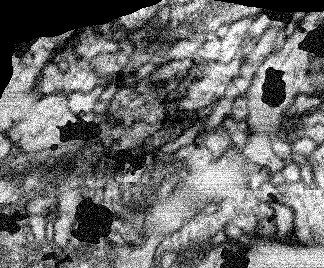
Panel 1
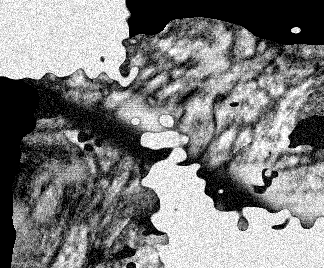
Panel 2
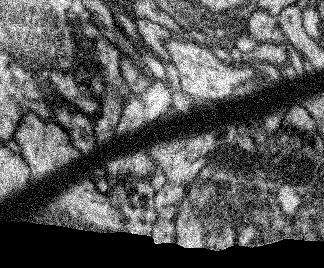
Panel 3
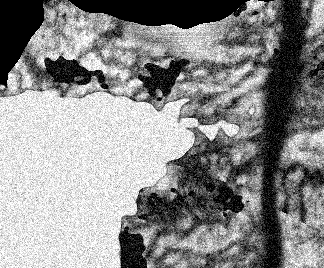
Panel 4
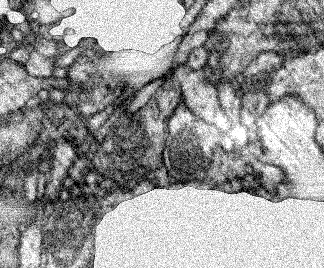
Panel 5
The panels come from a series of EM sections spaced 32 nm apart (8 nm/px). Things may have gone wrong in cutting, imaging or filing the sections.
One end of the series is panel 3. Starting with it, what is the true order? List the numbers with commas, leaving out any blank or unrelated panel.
3, 5, 1, 4, 2

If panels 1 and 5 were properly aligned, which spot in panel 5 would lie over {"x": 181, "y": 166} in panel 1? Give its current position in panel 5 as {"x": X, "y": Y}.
{"x": 139, "y": 129}

